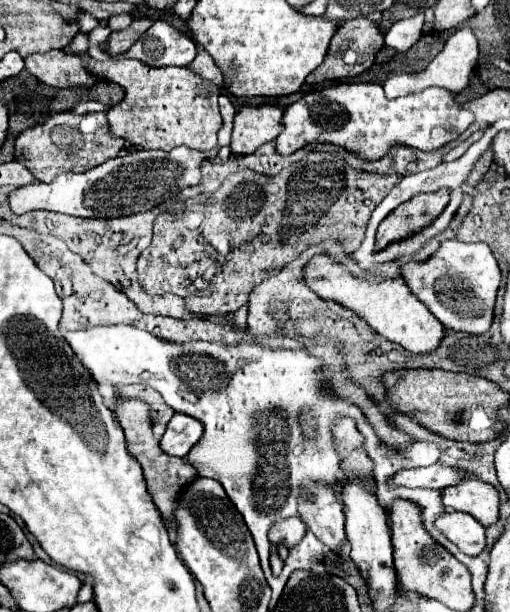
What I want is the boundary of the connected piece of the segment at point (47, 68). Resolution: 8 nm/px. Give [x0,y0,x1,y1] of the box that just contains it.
[24,49,96,87]

